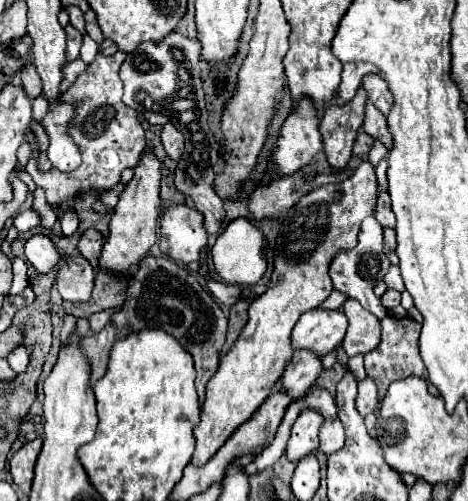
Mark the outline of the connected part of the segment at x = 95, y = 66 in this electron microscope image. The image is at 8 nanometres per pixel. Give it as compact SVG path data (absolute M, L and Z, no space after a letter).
M115 52L113 56L97 56L89 68L75 80L75 84L63 94L65 102L79 102L77 114L69 124L69 134L81 150L83 164L73 172L59 172L51 168L49 172L37 172L35 158L29 160L25 170L31 174L35 184L45 190L49 204L61 204L69 196L83 194L91 188L109 188L121 180L123 168L137 166L141 152L145 150L145 132L139 122L139 112L127 108L121 100L121 80L119 66L123 64L125 54Z

